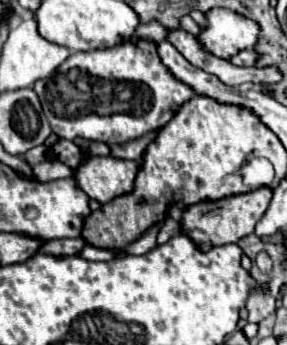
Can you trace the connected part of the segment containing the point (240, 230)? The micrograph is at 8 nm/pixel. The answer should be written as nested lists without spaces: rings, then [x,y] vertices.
[[[259,187],[249,193],[223,197],[219,201],[199,201],[195,205],[187,205],[181,213],[181,219],[179,219],[181,233],[185,237],[189,237],[203,253],[213,247],[237,243],[241,237],[247,237],[255,231],[255,225],[263,217],[263,213],[267,211],[269,201],[271,201],[271,189]]]

